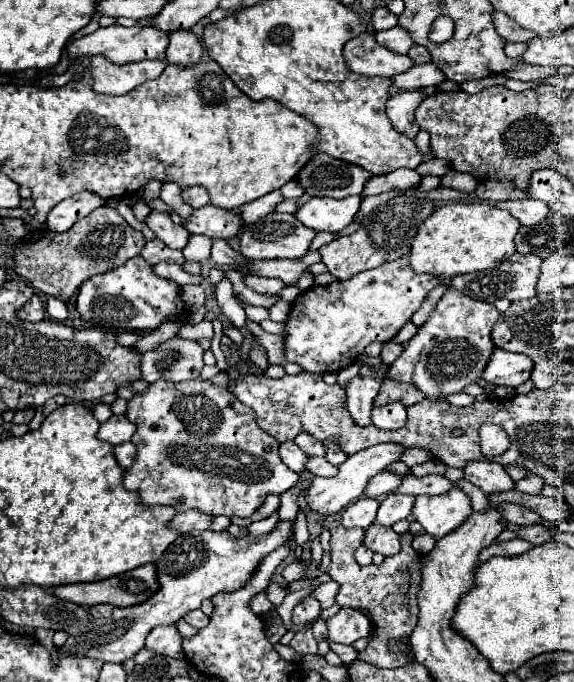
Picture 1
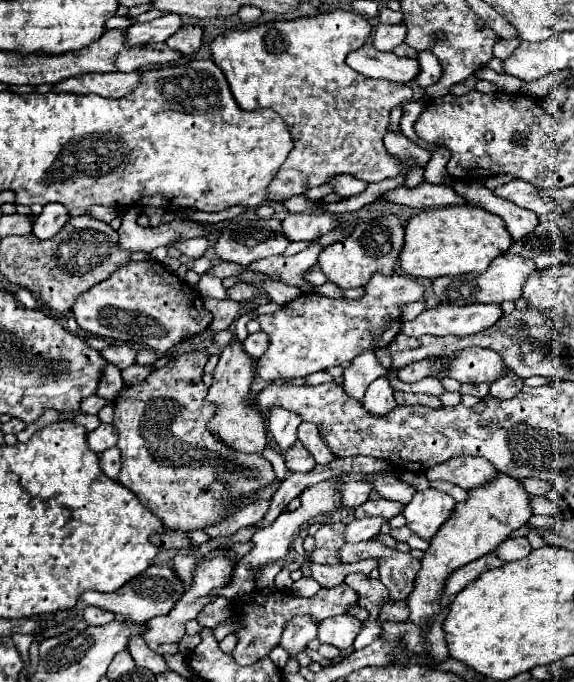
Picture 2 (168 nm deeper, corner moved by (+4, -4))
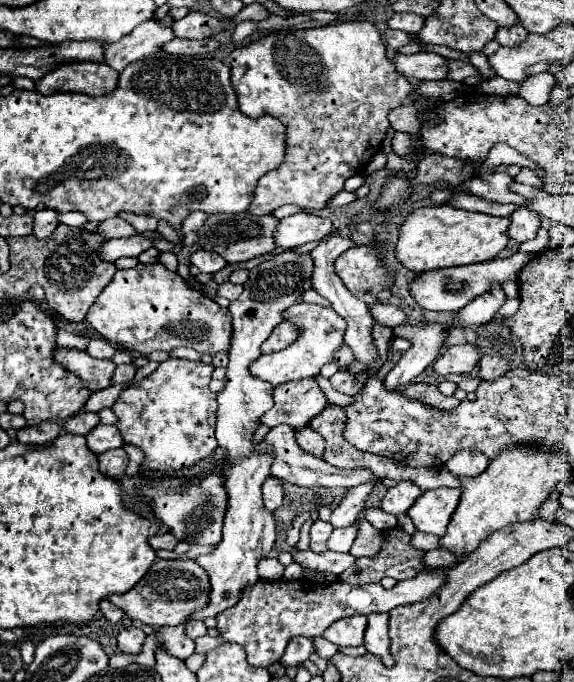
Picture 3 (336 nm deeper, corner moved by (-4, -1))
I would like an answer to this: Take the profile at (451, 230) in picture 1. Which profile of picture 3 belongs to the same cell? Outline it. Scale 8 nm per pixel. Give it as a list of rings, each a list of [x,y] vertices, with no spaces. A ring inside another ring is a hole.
[[[448,204],[418,208],[400,226],[396,258],[416,274],[448,266],[452,268],[474,262],[488,262],[494,260],[508,246],[508,226],[510,218],[458,210]]]

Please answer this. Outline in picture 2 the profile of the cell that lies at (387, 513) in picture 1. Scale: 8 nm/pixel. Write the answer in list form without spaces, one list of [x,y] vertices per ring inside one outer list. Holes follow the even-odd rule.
[[[366,517],[366,519],[354,519],[346,525],[346,531],[344,531],[344,541],[346,543],[360,543],[360,541],[368,541],[372,539],[378,531],[380,531],[380,525],[384,523],[386,519],[376,519],[376,517]]]

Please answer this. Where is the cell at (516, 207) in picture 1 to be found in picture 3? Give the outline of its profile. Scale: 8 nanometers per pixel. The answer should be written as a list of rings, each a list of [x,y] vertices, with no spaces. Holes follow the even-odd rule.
[[[520,206],[520,208],[516,208],[516,212],[512,212],[510,220],[512,222],[508,228],[508,236],[512,240],[518,240],[518,244],[520,244],[520,242],[536,238],[536,232],[540,228],[540,216],[536,216],[536,212],[528,210],[526,206]]]

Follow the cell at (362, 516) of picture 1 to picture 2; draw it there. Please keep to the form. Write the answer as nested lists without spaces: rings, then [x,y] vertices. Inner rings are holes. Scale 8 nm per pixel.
[[[370,499],[370,501],[362,503],[360,507],[356,507],[354,513],[356,513],[358,519],[362,519],[362,517],[386,517],[386,519],[392,519],[398,513],[402,513],[402,509],[404,509],[404,505],[396,503],[396,501]]]

